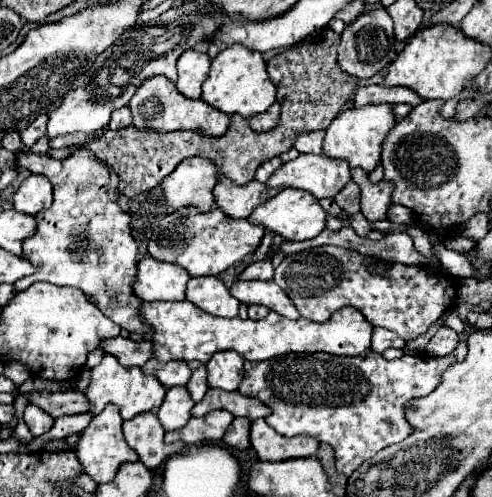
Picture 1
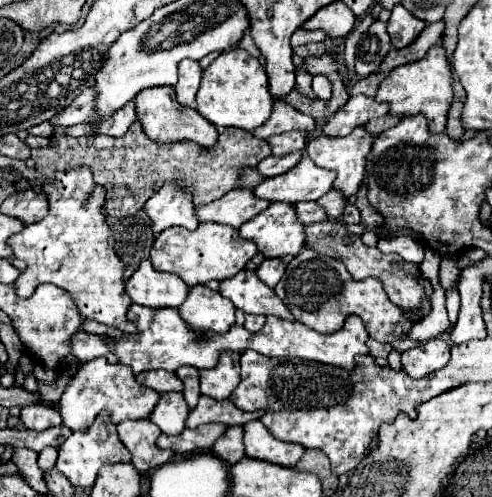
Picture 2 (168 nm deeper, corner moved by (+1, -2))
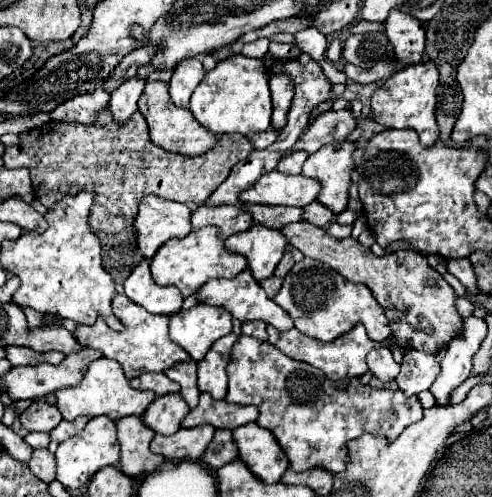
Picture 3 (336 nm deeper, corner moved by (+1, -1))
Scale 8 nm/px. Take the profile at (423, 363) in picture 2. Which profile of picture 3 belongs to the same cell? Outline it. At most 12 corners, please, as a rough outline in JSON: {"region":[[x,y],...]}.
{"region":[[307,221],[305,257],[365,283],[405,351],[399,389],[427,391],[461,331],[455,291],[425,255],[375,257]]}

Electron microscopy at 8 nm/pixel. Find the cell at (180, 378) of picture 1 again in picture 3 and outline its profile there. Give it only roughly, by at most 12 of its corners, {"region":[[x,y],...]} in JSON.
{"region":[[145,373],[131,379],[135,389],[157,395],[177,393],[179,385],[165,373]]}

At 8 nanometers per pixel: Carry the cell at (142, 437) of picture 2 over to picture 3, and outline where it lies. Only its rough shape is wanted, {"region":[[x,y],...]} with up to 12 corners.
{"region":[[141,417],[117,421],[121,471],[151,473],[165,457],[151,453],[155,433]]}

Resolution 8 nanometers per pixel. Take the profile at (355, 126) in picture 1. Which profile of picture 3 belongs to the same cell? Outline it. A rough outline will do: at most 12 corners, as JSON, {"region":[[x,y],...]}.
{"region":[[355,141],[323,145],[303,165],[321,183],[317,199],[333,213],[347,207]]}

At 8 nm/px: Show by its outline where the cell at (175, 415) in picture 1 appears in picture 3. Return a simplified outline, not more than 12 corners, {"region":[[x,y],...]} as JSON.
{"region":[[179,393],[157,397],[143,413],[155,433],[173,435],[189,413]]}

